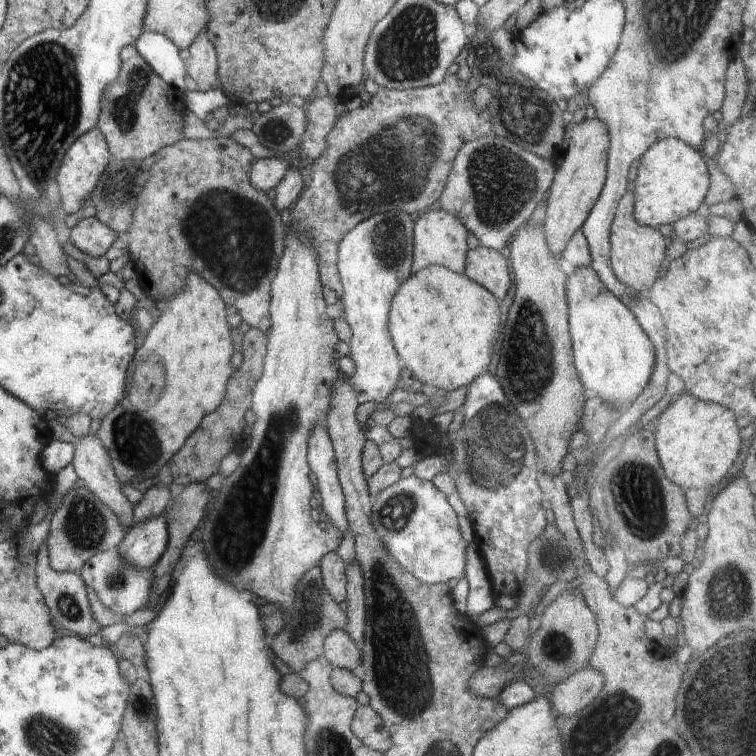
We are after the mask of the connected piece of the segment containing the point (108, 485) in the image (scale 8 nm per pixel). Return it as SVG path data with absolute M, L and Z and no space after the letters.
M91 431L80 439L76 438L75 441L73 442L75 453L71 464L78 478L85 484L86 489L90 490L94 496L98 496L104 504L108 504L112 508L112 512L118 514L118 518L122 520L122 524L128 529L130 524L132 524L134 505L122 494L121 484L118 482L114 467L112 466L112 462L110 462L110 456L108 456L104 444Z

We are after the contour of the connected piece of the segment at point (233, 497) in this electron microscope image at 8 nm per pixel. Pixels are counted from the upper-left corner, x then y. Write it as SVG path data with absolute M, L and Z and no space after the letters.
M293 227L287 229L287 231L290 235L285 234L284 252L280 257L277 271L271 284L270 316L272 326L270 326L270 332L267 334L268 354L264 356L264 370L262 370L262 376L260 376L260 380L256 382L256 386L254 386L254 390L252 391L252 408L248 418L251 427L250 446L248 446L246 451L242 454L240 466L236 468L235 472L227 476L226 480L222 482L222 488L216 490L213 497L209 500L208 506L206 506L206 514L204 514L204 518L202 518L200 542L202 542L202 548L204 548L204 556L208 556L208 564L212 564L212 570L214 570L220 578L228 580L228 582L230 582L232 586L236 586L236 588L248 588L248 590L254 592L256 596L260 596L260 598L264 598L264 600L272 602L272 604L278 604L284 612L288 612L288 614L295 616L293 609L296 600L296 585L300 582L300 578L304 576L304 572L308 572L308 570L314 568L326 553L336 553L343 538L343 534L342 532L338 532L338 528L329 528L328 526L326 530L322 530L318 523L310 516L310 511L312 509L310 506L310 499L314 493L314 486L308 478L311 473L307 460L308 434L310 434L310 430L312 430L316 424L324 424L326 414L328 414L328 410L330 409L332 386L334 386L340 378L345 378L348 382L351 381L344 366L339 365L337 362L338 355L336 352L336 344L338 344L339 338L334 331L333 321L326 312L327 304L323 297L323 285L320 282L318 256L316 256L316 252L312 250L312 244L310 244L304 236L300 236Z

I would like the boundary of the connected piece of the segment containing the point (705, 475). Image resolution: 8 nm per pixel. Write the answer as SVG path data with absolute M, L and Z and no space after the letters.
M684 392L672 401L658 418L654 438L656 450L666 478L682 490L700 488L710 490L726 476L734 456L740 454L742 438L738 432L737 417L723 404L703 401Z

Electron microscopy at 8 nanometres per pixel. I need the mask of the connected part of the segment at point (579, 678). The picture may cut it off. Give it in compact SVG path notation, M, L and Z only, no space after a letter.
M586 666L564 682L551 688L554 713L561 716L574 716L582 708L594 702L604 686L604 676L590 666Z

